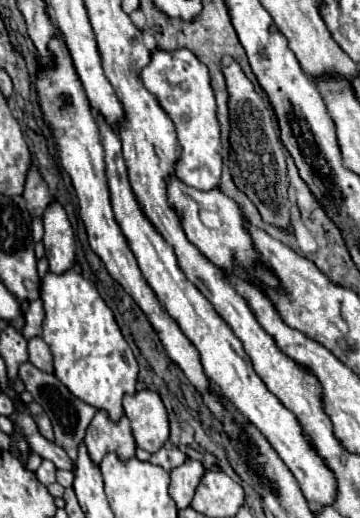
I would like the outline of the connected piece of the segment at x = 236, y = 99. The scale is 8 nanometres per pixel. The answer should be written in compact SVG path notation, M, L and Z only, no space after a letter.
M230 61L224 67L224 77L230 93L230 145L234 149L234 163L230 165L230 173L238 189L242 189L252 203L258 207L262 219L280 229L290 227L292 219L292 201L288 199L288 177L286 177L286 161L282 153L282 143L278 137L278 129L272 127L270 113L262 97L254 91L254 85L246 79L240 65Z

